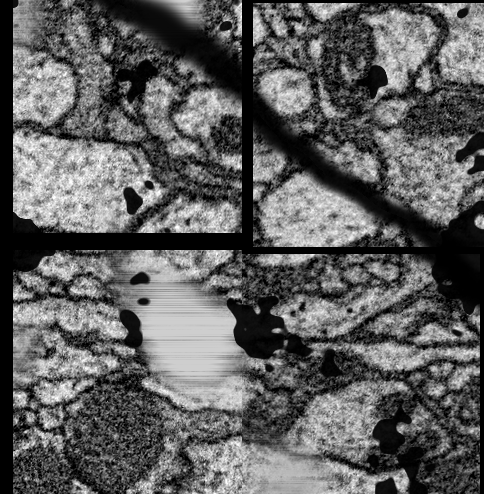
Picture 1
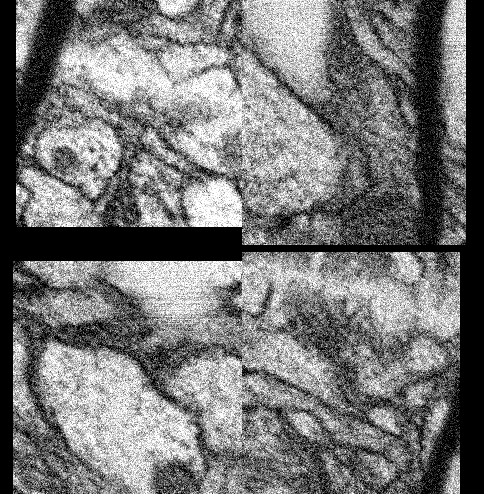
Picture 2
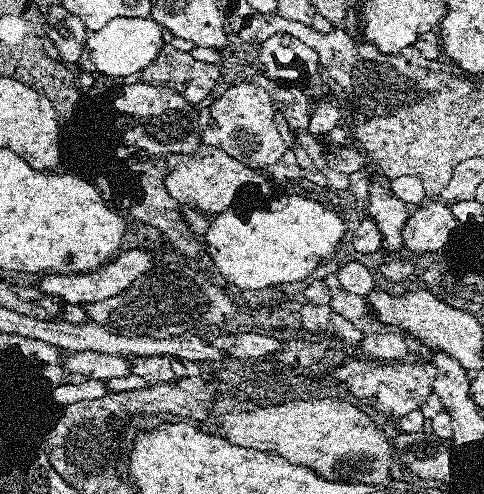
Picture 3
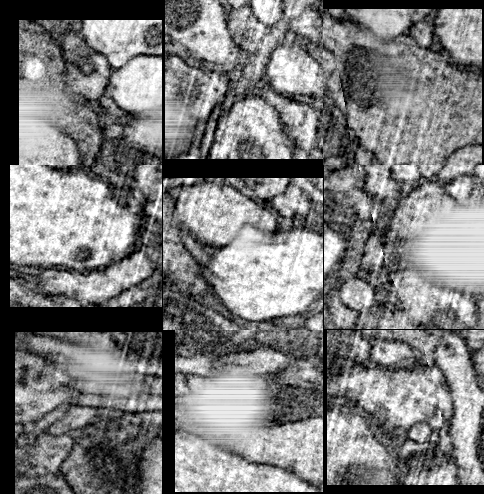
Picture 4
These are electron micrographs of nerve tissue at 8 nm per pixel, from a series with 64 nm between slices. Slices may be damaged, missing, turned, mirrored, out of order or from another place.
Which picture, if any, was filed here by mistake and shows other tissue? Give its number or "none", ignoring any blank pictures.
none

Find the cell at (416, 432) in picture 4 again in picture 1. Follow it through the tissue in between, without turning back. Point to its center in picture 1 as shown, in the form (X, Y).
(436, 388)

